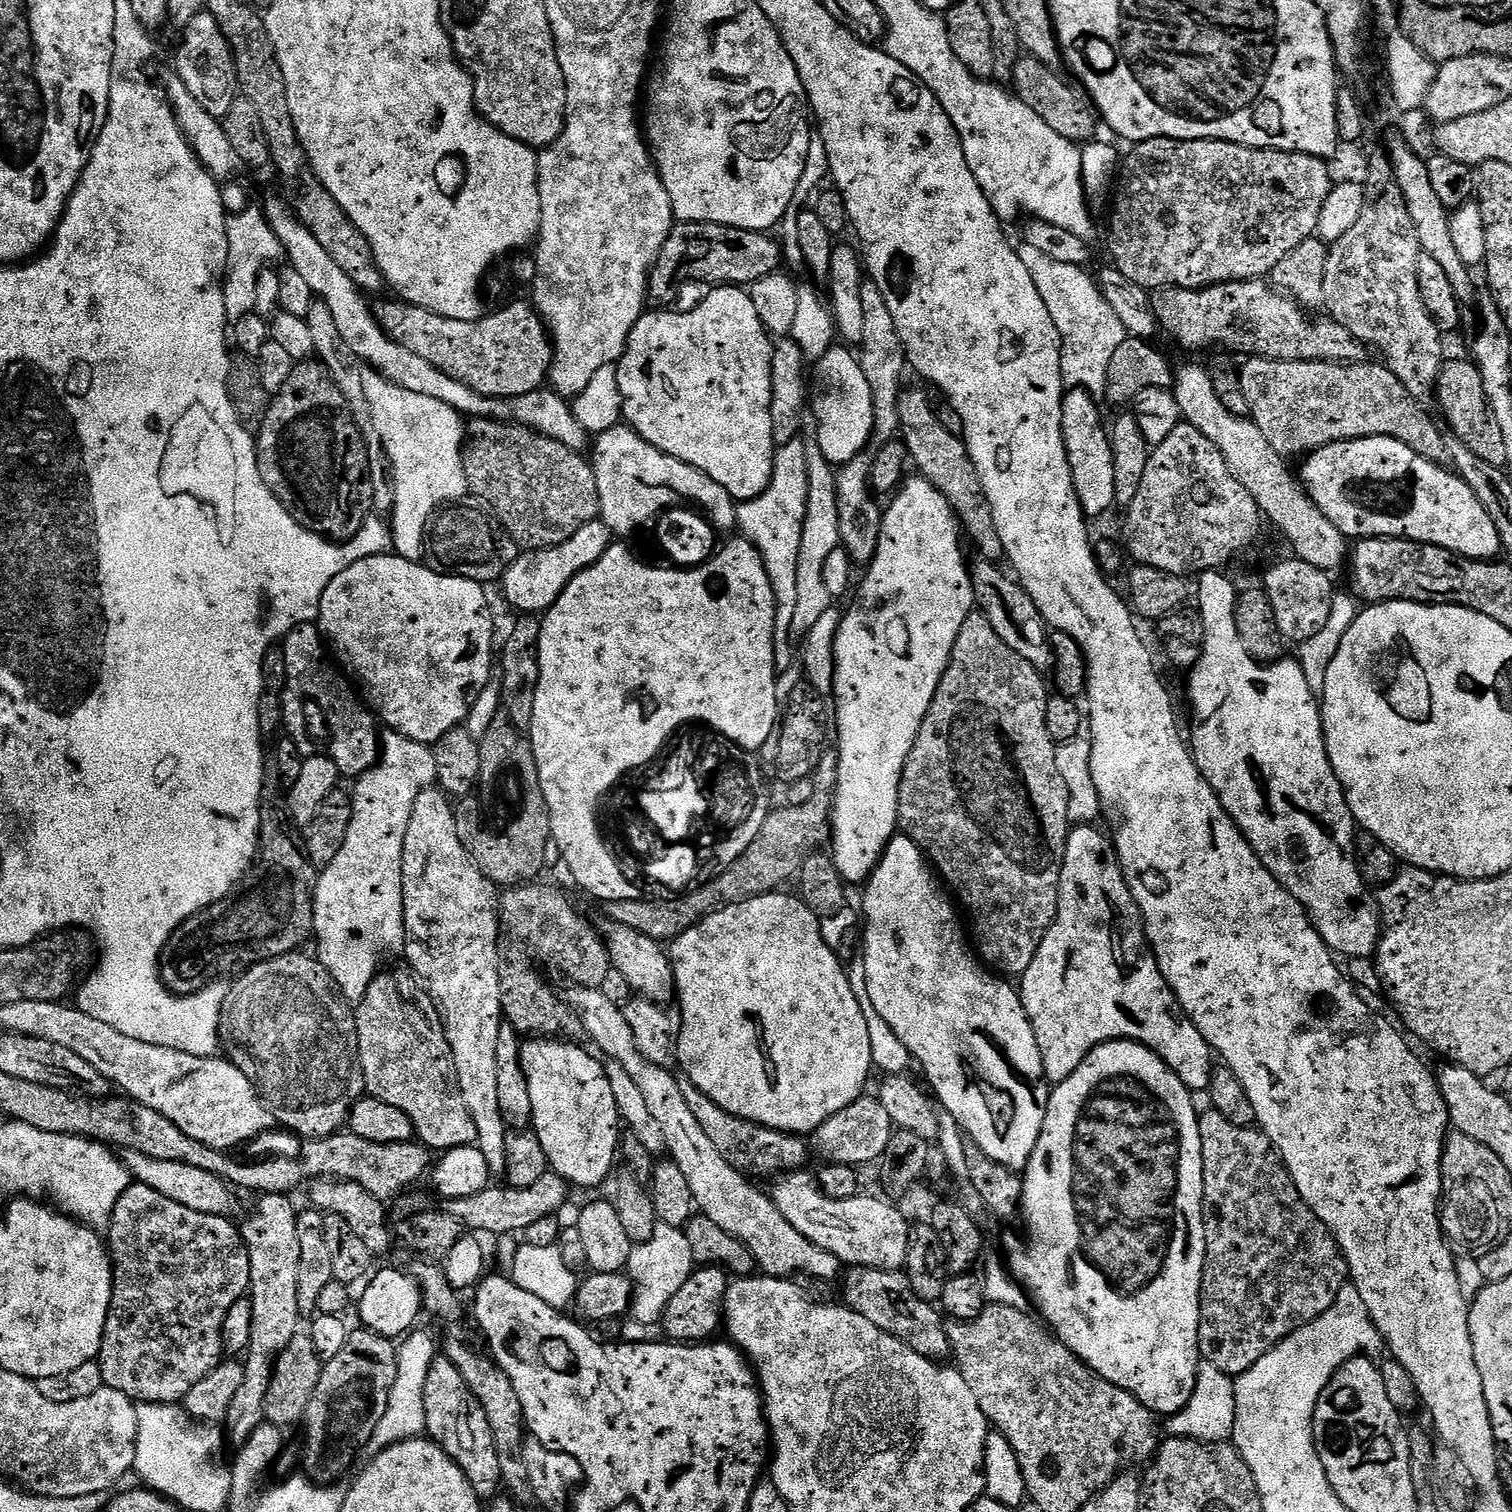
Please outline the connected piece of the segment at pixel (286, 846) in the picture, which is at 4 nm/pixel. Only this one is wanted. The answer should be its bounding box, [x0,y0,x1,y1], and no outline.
[160,762,317,996]

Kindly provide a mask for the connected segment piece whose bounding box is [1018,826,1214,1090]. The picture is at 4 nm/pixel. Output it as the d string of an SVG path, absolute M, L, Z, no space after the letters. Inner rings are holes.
M1076 826L1069 831L1066 850L1064 851L1064 865L1060 871L1060 893L1056 899L1056 917L1052 920L1052 925L1048 927L1048 933L1042 938L1038 946L1038 954L1034 954L1034 962L1024 971L1023 976L1018 980L1018 991L1020 1001L1028 1015L1030 1026L1034 1030L1034 1038L1038 1042L1038 1050L1042 1054L1042 1066L1044 1067L1044 1078L1053 1085L1061 1084L1086 1057L1092 1053L1099 1044L1105 1044L1111 1040L1133 1040L1139 1044L1145 1044L1151 1052L1158 1054L1174 1074L1182 1078L1182 1082L1190 1090L1197 1090L1203 1086L1211 1085L1212 1073L1214 1071L1214 1053L1212 1047L1202 1038L1200 1031L1190 1022L1190 1018L1180 1009L1180 1004L1176 1001L1176 995L1171 988L1164 983L1164 976L1160 973L1160 967L1155 956L1150 951L1150 945L1144 935L1140 912L1136 909L1134 898L1130 894L1128 884L1124 880L1124 875L1120 869L1120 860L1116 856L1115 847L1107 835L1099 832L1096 826Z

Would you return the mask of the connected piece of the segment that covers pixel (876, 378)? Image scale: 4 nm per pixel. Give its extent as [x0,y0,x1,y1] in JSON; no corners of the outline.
[858,282,906,443]

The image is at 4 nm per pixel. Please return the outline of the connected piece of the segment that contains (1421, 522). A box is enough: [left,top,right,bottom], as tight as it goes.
[1298,437,1502,561]

